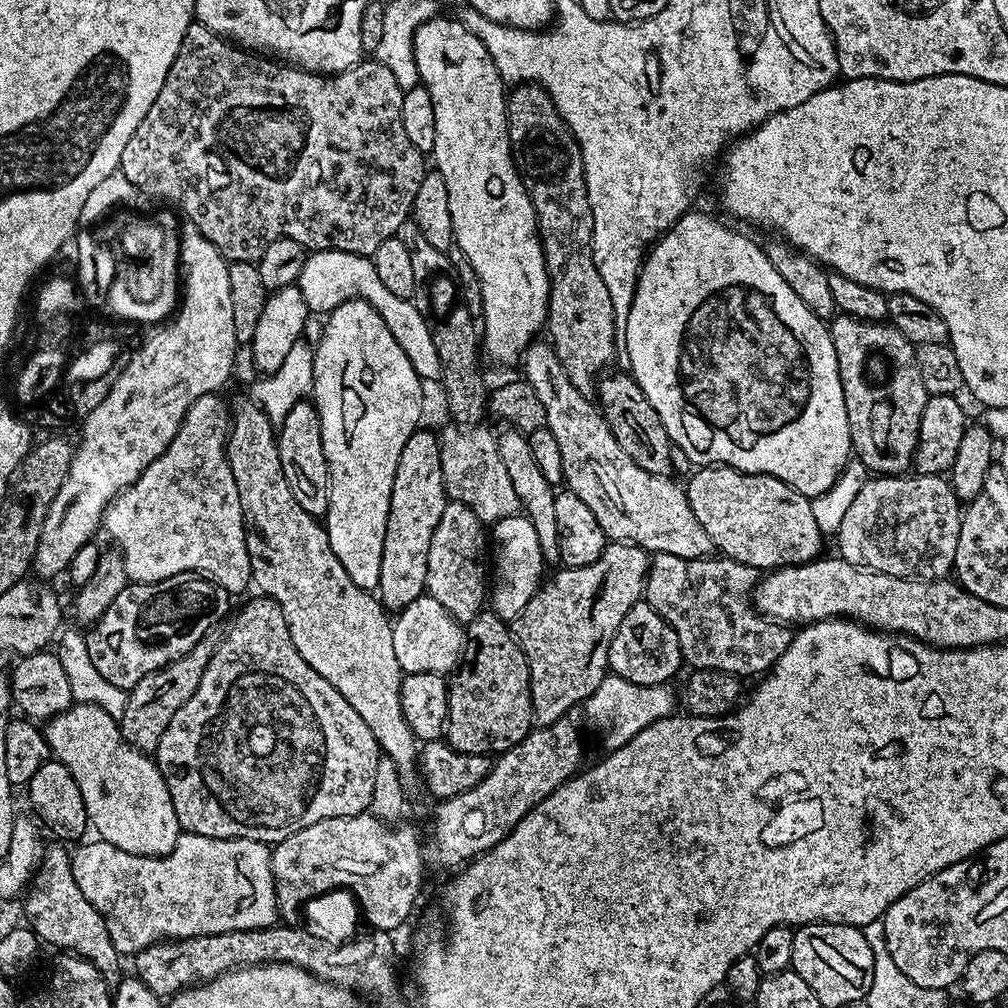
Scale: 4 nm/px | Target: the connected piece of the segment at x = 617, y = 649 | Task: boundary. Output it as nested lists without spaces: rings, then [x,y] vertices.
[[[647,602],[635,604],[626,618],[622,618],[622,626],[618,626],[614,642],[610,642],[609,669],[631,684],[664,686],[683,664],[684,655],[678,646],[678,634],[674,634],[674,630]]]

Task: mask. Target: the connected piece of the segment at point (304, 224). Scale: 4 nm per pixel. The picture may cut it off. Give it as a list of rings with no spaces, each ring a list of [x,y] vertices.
[[[193,22],[182,38],[182,46],[174,58],[170,70],[166,74],[166,82],[162,82],[162,90],[158,90],[158,98],[154,98],[154,106],[150,106],[150,110],[146,110],[146,118],[142,118],[142,122],[138,122],[138,130],[134,130],[134,134],[130,134],[130,142],[126,142],[126,150],[122,150],[122,158],[120,159],[118,171],[122,174],[126,174],[126,178],[130,178],[130,182],[134,182],[134,186],[138,186],[138,190],[142,190],[145,197],[152,198],[152,196],[157,196],[160,200],[169,200],[170,203],[177,204],[177,206],[188,215],[185,217],[187,217],[190,223],[196,227],[198,231],[224,255],[224,259],[229,262],[233,260],[259,262],[262,258],[262,250],[266,250],[266,246],[270,246],[270,242],[274,242],[283,236],[286,238],[294,238],[294,242],[301,244],[305,250],[321,252],[327,248],[337,248],[343,252],[370,258],[378,250],[378,246],[382,246],[382,242],[386,242],[391,236],[397,235],[402,226],[402,222],[409,219],[412,211],[412,203],[418,194],[418,186],[422,186],[422,178],[426,171],[426,165],[424,165],[424,160],[426,160],[425,153],[420,152],[418,146],[414,146],[414,142],[410,142],[410,138],[406,138],[406,130],[402,126],[402,98],[406,91],[405,88],[398,86],[394,74],[390,74],[390,70],[386,65],[384,65],[381,60],[375,58],[361,59],[360,63],[355,64],[354,67],[348,68],[345,72],[337,72],[333,76],[306,72],[299,66],[289,66],[284,62],[271,64],[270,61],[263,60],[263,58],[268,59],[263,55],[257,54],[255,51],[245,50],[243,47],[237,46],[231,39],[219,36],[216,32],[211,32],[204,24]]]

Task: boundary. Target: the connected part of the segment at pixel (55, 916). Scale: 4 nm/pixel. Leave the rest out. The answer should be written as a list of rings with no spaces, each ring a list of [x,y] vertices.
[[[52,842],[43,849],[40,863],[31,877],[26,889],[24,912],[28,915],[27,927],[36,933],[41,941],[53,944],[56,948],[64,948],[65,953],[81,956],[89,960],[104,979],[112,982],[120,972],[122,957],[114,950],[106,924],[99,914],[86,902],[82,890],[78,890],[78,882],[74,882],[72,873],[72,857],[63,843]]]

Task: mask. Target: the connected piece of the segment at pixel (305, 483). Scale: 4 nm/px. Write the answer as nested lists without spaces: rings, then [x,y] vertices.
[[[311,399],[299,400],[290,406],[286,418],[279,421],[278,458],[282,458],[282,474],[290,486],[290,494],[294,494],[298,506],[306,510],[306,514],[317,518],[328,515],[328,463],[322,450],[322,422],[318,418],[318,410]]]

